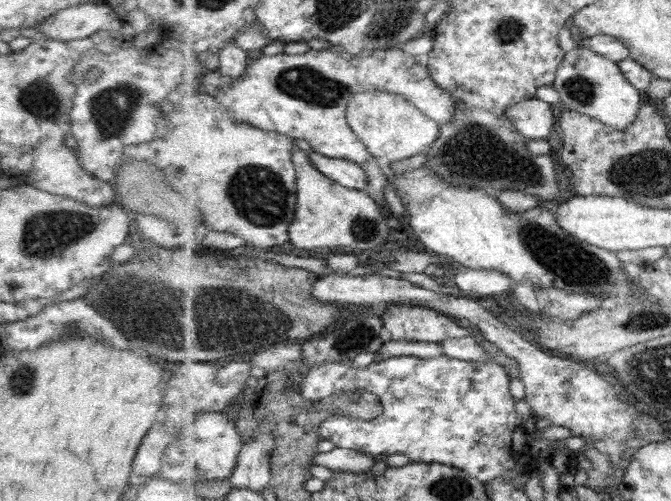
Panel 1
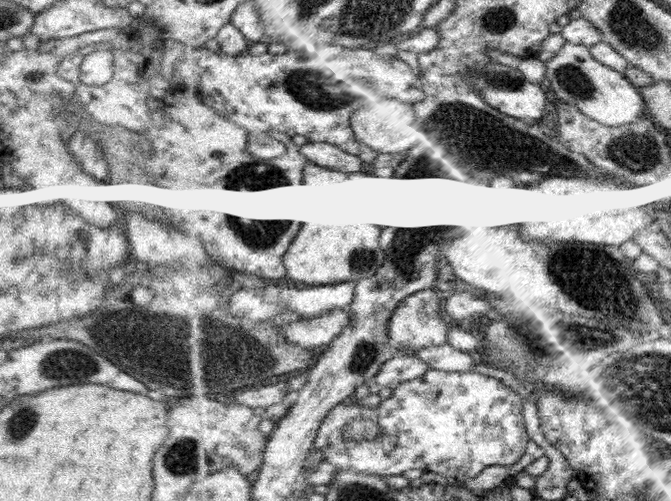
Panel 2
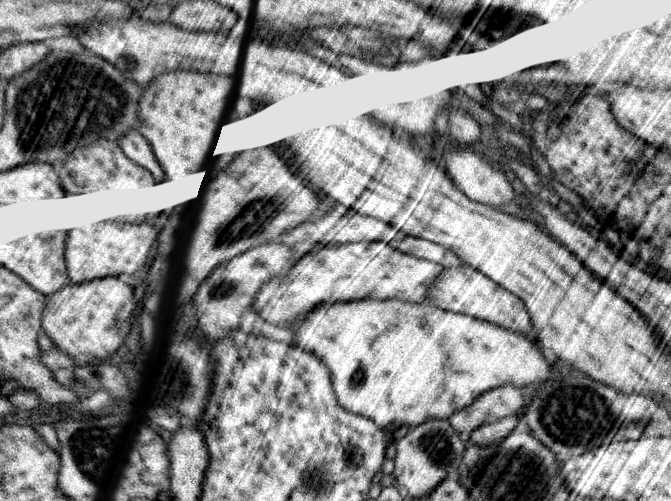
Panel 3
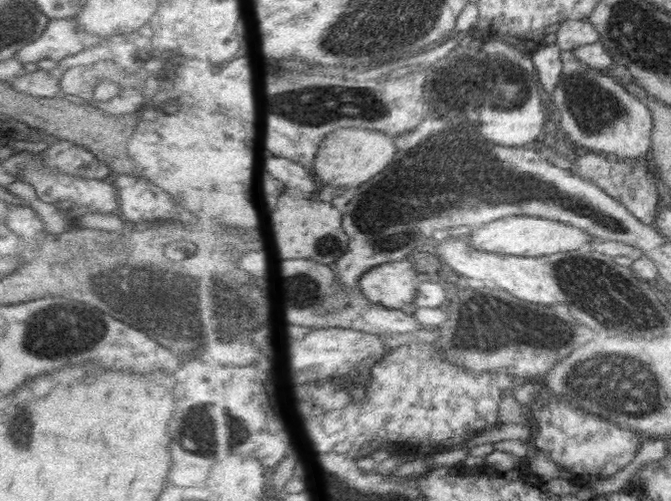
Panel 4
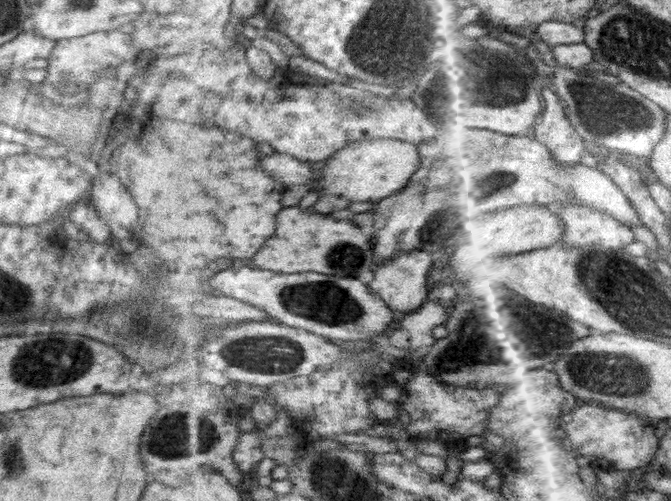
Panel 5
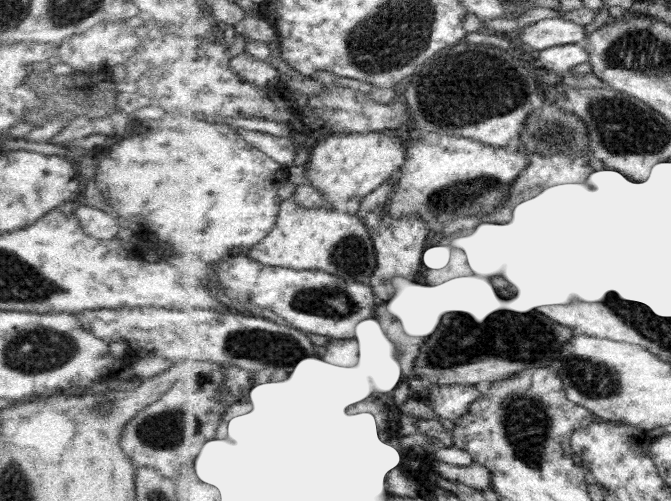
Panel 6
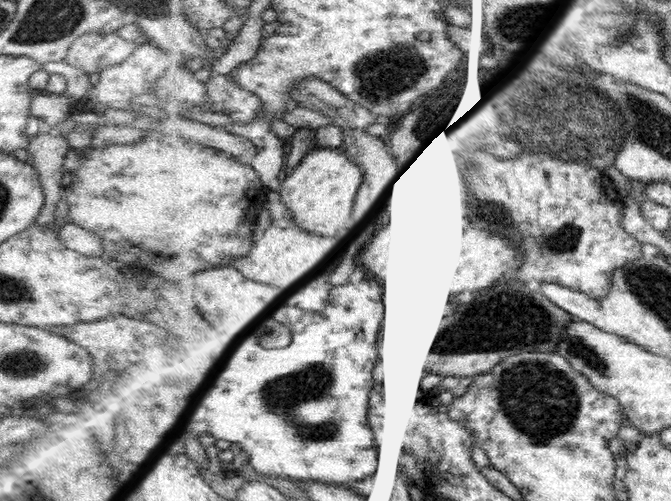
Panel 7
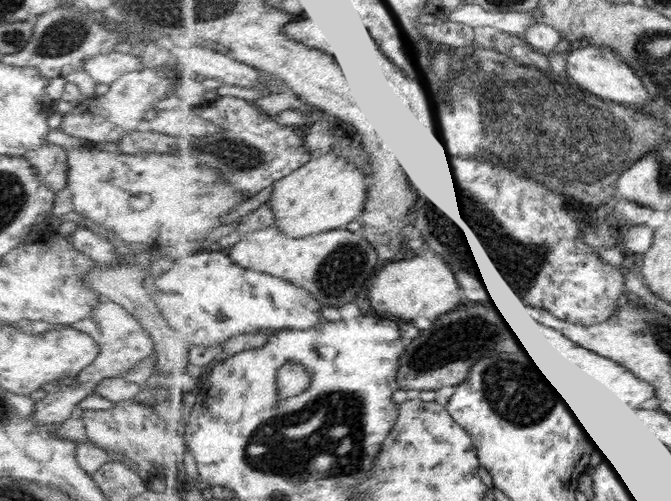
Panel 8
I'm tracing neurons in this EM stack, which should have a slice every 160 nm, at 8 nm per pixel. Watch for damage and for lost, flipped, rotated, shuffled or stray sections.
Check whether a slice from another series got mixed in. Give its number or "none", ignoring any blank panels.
3

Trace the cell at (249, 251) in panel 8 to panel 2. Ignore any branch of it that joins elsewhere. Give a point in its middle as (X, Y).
(334, 248)

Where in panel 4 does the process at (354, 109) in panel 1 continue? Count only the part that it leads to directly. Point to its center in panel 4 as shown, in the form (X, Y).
(349, 159)

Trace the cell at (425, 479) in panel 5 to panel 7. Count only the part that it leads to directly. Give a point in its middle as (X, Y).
(300, 408)

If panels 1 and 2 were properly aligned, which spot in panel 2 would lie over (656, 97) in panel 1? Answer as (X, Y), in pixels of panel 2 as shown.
(647, 82)

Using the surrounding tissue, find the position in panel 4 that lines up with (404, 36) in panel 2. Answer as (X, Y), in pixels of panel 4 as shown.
(421, 41)

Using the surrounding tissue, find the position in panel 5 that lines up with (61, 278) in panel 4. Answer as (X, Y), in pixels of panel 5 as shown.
(58, 311)

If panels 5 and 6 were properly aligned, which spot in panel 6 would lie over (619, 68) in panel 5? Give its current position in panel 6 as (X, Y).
(627, 73)

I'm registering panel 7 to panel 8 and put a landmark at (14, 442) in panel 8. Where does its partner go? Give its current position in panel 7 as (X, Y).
(8, 454)

